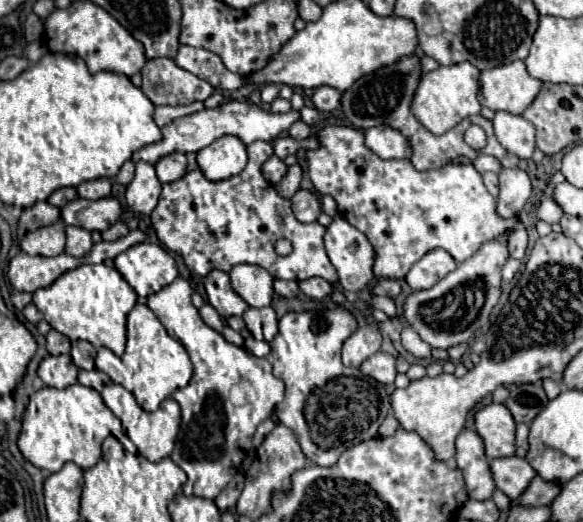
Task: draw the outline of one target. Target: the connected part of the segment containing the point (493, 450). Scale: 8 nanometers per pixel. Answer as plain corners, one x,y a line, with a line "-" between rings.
489,404
475,414
475,430
485,442
487,458
515,454
515,420
503,404

